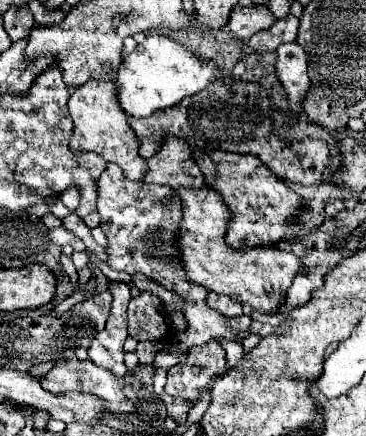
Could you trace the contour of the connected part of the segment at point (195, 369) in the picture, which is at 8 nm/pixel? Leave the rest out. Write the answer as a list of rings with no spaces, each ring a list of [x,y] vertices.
[[[207,342],[193,346],[187,352],[183,366],[169,368],[165,392],[171,396],[183,396],[191,406],[199,400],[199,392],[217,376],[227,372],[225,350],[219,342]]]

